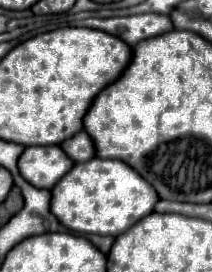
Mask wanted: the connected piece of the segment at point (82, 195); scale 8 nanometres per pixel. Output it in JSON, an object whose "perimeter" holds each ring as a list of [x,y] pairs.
{"perimeter":[[[102,158],[74,164],[70,172],[58,180],[50,194],[50,212],[58,218],[58,222],[62,222],[62,226],[74,232],[100,236],[118,236],[126,232],[134,226],[134,222],[152,214],[154,204],[158,202],[156,190],[150,188],[150,184],[144,182],[134,168],[120,160]]]}

